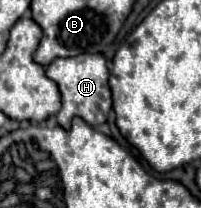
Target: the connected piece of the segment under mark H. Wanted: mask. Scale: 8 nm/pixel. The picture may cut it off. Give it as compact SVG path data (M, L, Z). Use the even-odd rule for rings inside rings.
M79 54L75 58L57 58L47 66L47 76L59 86L61 110L57 112L57 124L65 130L71 128L75 116L83 118L89 126L99 126L111 112L111 90L107 84L109 70L101 54Z

